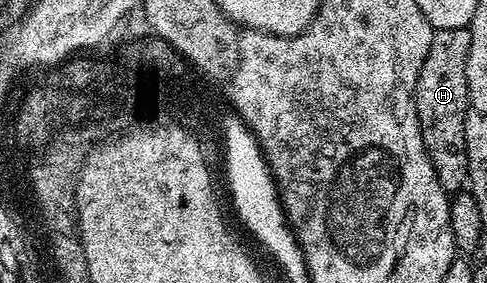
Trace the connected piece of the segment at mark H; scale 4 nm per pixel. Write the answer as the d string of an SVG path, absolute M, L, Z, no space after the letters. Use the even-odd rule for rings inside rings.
M468 28L455 30L436 29L431 50L423 62L423 70L417 79L417 117L421 123L423 146L435 166L435 174L446 192L456 194L469 183L469 159L467 158L467 134L465 119L469 113L469 83L467 82L467 58L471 54L471 34Z

